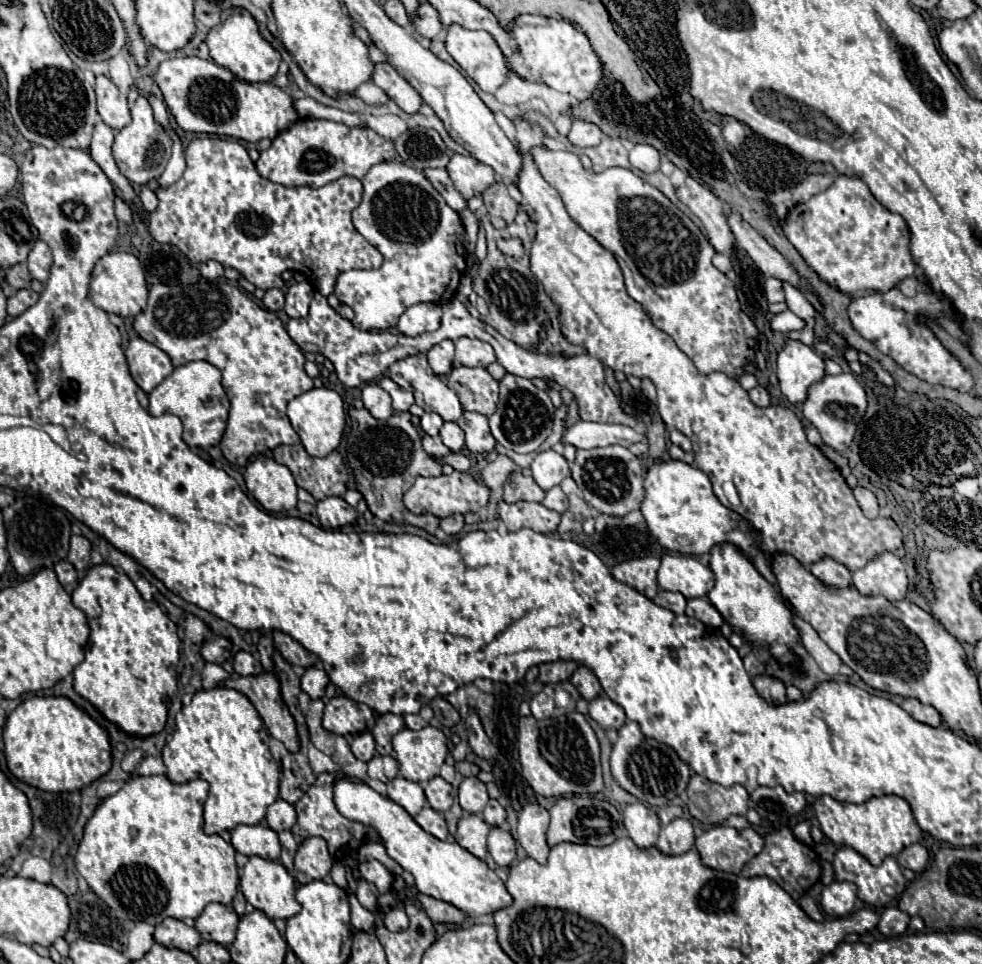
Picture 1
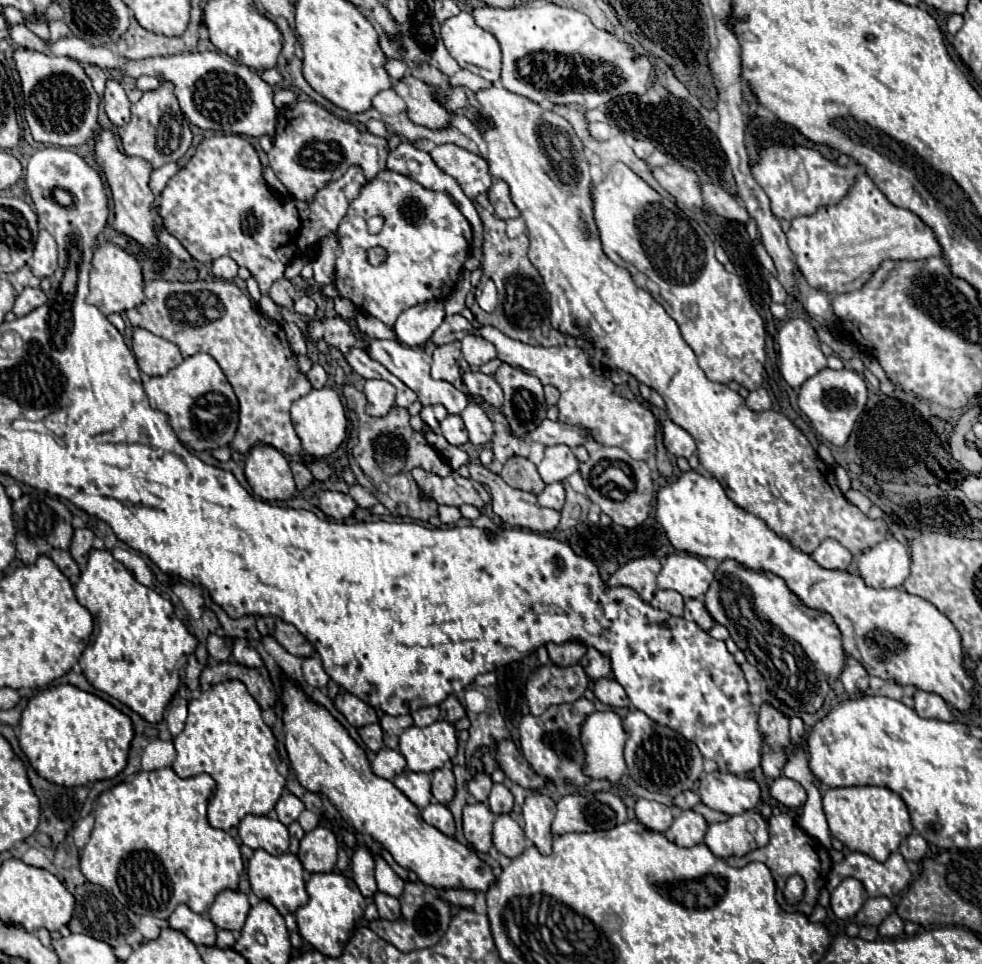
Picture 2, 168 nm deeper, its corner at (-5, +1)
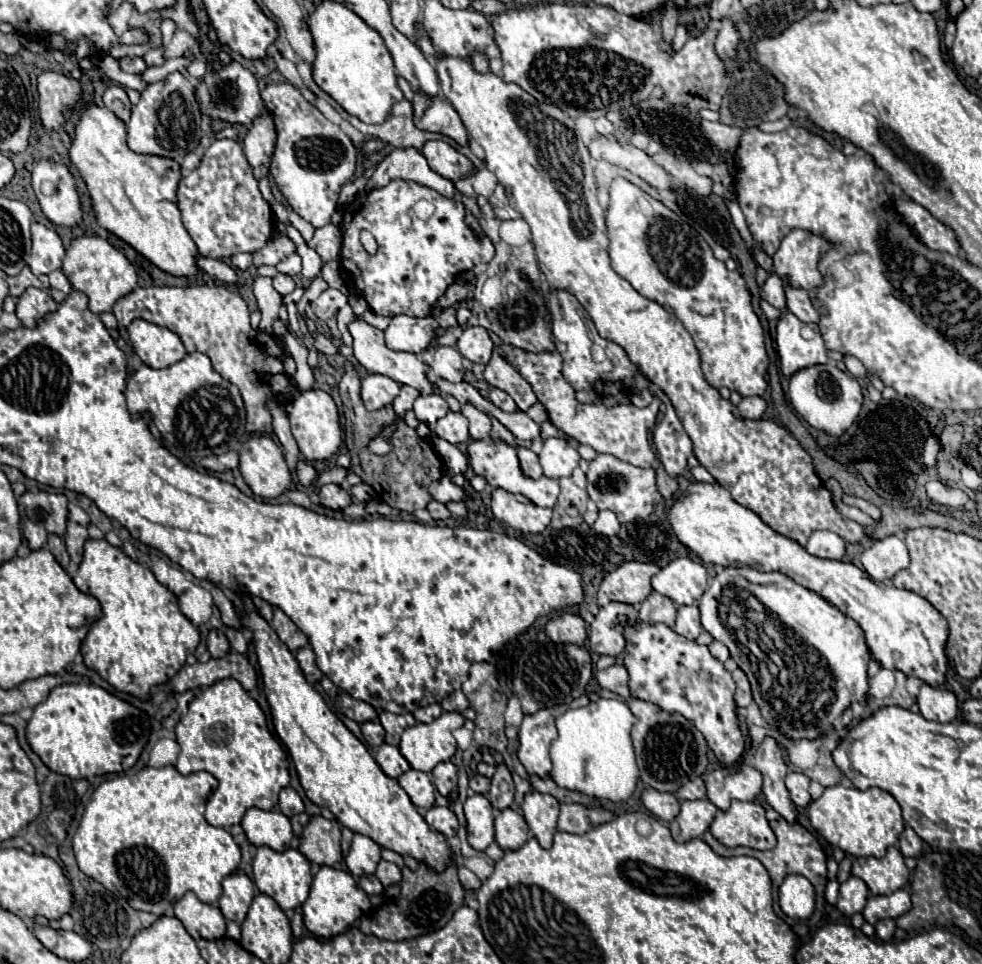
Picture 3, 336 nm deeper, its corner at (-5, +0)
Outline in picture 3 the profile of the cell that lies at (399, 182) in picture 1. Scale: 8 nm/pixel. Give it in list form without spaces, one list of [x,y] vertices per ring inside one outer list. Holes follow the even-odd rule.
[[[392,180],[382,188],[368,190],[348,206],[342,218],[340,264],[368,306],[388,318],[398,314],[428,316],[460,272],[470,270],[478,260],[490,262],[492,256],[492,242],[486,236],[478,242],[476,234],[464,224],[462,202],[444,198],[416,182]],[[426,204],[432,204],[430,210],[420,208]],[[362,230],[372,232],[378,242],[374,256],[360,242]]]

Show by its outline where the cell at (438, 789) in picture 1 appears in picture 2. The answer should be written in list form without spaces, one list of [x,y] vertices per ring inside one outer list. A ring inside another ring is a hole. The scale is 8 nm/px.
[[[442,767],[432,773],[432,795],[436,801],[440,801],[444,805],[448,801],[452,801],[454,799],[454,785],[456,785],[456,781],[454,781],[454,773],[450,769]]]

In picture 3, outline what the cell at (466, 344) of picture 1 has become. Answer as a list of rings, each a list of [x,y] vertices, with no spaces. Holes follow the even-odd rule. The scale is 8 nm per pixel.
[[[470,326],[458,338],[458,350],[470,362],[488,364],[490,356],[492,356],[492,350],[494,350],[494,342],[488,336],[486,328],[482,328],[482,326]]]

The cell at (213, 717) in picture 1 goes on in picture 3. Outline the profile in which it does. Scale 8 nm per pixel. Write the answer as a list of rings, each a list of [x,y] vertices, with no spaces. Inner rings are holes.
[[[218,680],[194,698],[188,714],[176,726],[176,742],[180,744],[176,762],[180,774],[188,776],[204,770],[218,780],[218,788],[206,804],[208,824],[228,830],[242,820],[250,844],[268,846],[276,852],[290,848],[294,838],[290,820],[284,814],[278,814],[278,810],[272,810],[278,804],[280,790],[290,782],[284,764],[286,756],[282,746],[270,734],[264,712],[238,680]]]

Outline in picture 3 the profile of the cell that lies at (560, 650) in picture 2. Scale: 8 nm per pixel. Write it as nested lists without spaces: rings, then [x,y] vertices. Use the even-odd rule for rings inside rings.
[[[566,612],[558,618],[550,618],[546,624],[546,634],[556,644],[576,644],[584,646],[586,642],[586,624],[578,614]]]

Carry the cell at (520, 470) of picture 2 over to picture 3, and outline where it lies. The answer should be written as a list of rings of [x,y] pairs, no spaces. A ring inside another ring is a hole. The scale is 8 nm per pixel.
[[[518,448],[518,460],[520,460],[520,468],[524,472],[524,476],[538,480],[542,476],[542,468],[538,464],[538,456],[528,450],[528,448]]]

